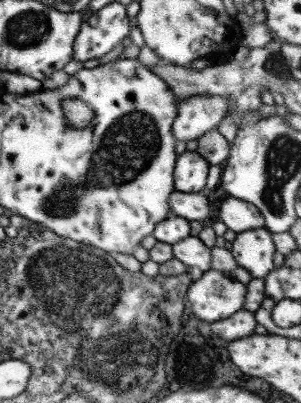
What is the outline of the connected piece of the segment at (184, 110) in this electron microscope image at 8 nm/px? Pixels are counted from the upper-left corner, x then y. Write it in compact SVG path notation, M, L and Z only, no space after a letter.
M192 95L178 103L171 133L176 141L197 140L206 131L217 128L226 115L227 99L216 95Z

